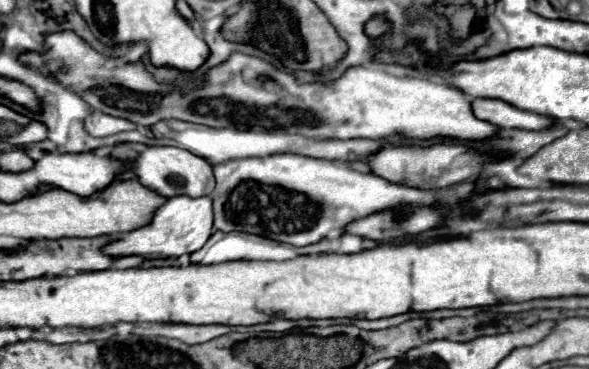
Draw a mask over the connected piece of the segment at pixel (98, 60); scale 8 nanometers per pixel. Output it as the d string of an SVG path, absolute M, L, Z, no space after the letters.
M58 32L46 36L46 52L36 54L28 52L20 56L20 62L44 76L52 74L64 88L78 94L82 100L86 100L94 110L100 110L110 116L118 116L124 120L130 120L140 126L152 126L160 120L166 120L168 116L176 116L178 120L188 120L196 124L206 124L212 128L242 128L242 130L264 130L264 132L288 132L288 134L304 134L314 138L374 138L382 140L394 134L404 134L404 138L410 140L432 140L432 138L456 138L456 140L468 140L468 142L482 142L500 132L498 126L478 120L472 112L472 102L468 96L448 84L436 84L422 78L412 76L394 76L384 72L376 66L354 66L346 70L346 74L334 82L328 84L300 84L292 74L276 70L274 66L266 64L260 58L246 56L246 54L232 54L224 64L218 68L212 68L208 72L208 86L194 92L180 96L172 86L158 84L142 66L142 62L128 62L120 68L104 68L106 58L92 50L80 36L74 32Z

